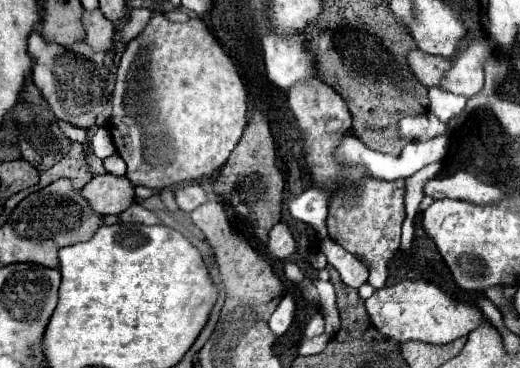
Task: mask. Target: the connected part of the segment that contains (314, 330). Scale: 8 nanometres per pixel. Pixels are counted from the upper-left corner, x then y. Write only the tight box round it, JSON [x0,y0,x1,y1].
[304,315,324,339]

